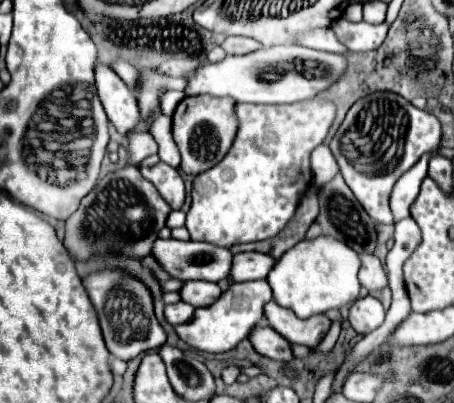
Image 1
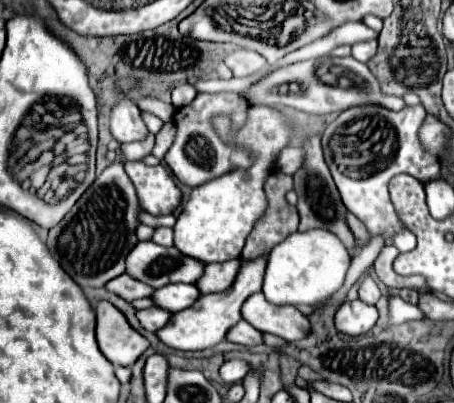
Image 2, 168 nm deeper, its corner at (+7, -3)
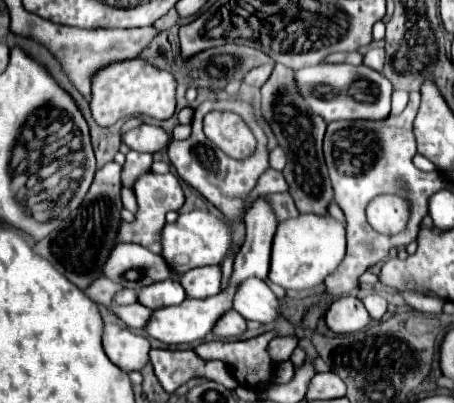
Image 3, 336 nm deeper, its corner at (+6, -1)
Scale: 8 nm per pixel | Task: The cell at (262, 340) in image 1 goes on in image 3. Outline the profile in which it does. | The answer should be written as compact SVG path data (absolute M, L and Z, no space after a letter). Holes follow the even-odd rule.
M232 309L230 313L226 313L226 317L222 317L222 321L218 321L218 329L214 329L214 335L224 339L224 337L242 335L244 331L246 331L246 319Z

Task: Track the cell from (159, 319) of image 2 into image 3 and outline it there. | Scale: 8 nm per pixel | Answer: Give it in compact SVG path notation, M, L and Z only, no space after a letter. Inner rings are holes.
M134 303L134 305L126 305L126 307L120 307L120 305L112 305L112 311L132 329L142 329L150 317L152 317L152 309L140 305L140 303Z

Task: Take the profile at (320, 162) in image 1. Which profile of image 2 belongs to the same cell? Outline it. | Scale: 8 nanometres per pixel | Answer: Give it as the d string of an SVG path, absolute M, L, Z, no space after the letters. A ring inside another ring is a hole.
M285 147L281 157L277 159L277 171L293 175L303 165L303 149L301 147Z

